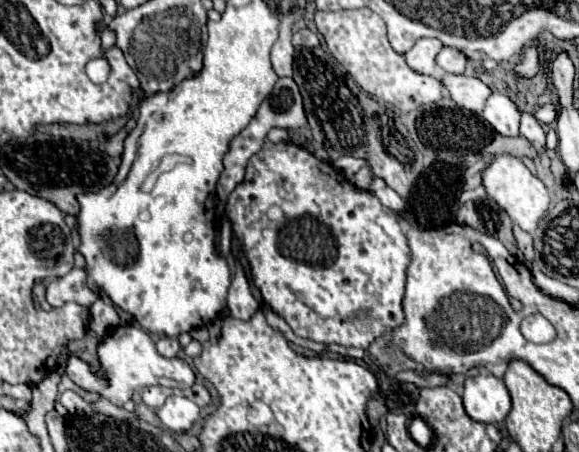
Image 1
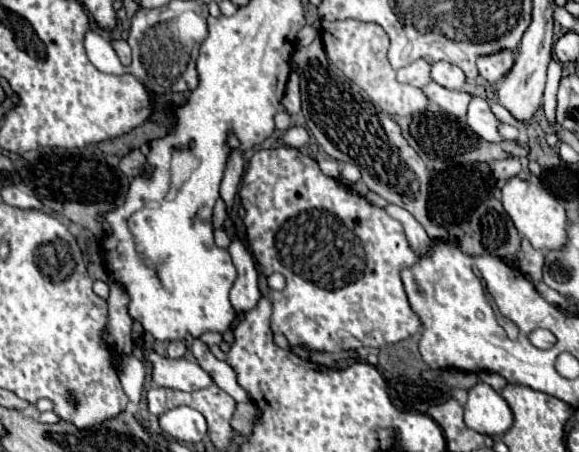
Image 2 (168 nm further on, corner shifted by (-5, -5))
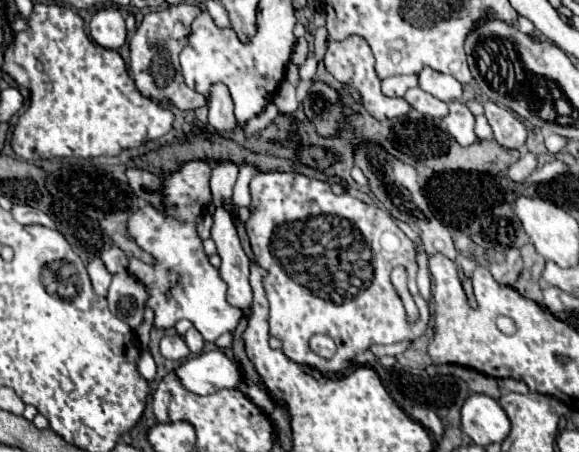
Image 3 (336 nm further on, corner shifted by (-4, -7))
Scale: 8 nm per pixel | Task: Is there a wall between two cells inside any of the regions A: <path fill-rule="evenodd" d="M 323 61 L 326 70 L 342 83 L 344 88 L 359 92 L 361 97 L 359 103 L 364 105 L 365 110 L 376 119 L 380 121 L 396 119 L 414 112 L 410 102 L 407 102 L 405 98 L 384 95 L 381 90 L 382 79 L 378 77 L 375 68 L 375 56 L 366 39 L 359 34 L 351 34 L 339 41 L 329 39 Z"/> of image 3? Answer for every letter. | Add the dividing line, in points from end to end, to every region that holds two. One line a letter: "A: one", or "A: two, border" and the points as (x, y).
A: one

